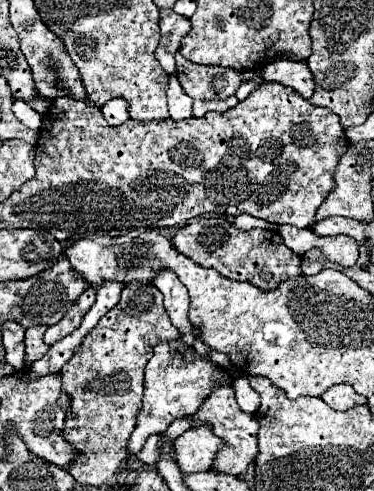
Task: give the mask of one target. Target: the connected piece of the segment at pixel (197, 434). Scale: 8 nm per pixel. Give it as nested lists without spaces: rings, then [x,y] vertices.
[[[209,423],[187,429],[177,439],[177,465],[181,473],[209,471],[225,441],[213,433]]]

